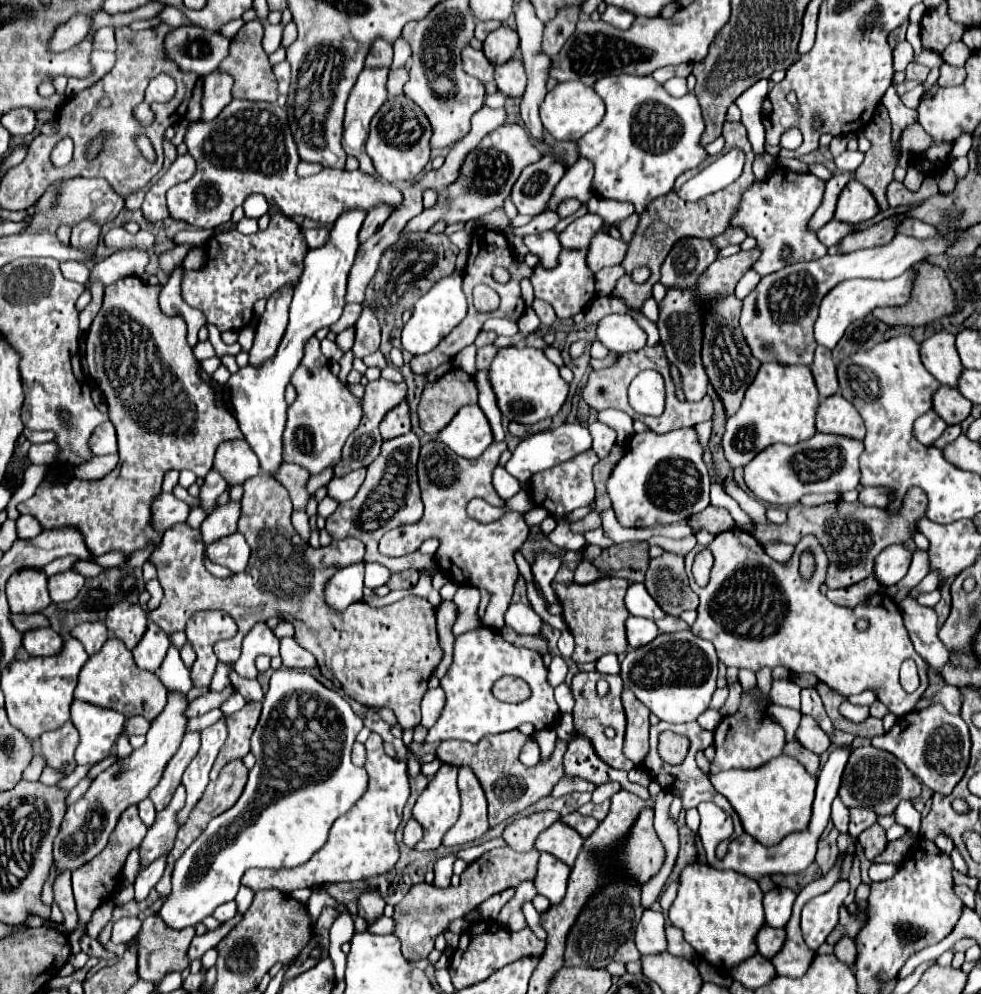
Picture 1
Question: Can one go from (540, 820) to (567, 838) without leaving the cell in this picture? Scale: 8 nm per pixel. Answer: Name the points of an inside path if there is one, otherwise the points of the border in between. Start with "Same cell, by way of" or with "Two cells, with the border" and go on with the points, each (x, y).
Two cells, with the border (535, 848), (537, 837), (545, 829), (553, 825), (555, 821), (560, 820)

